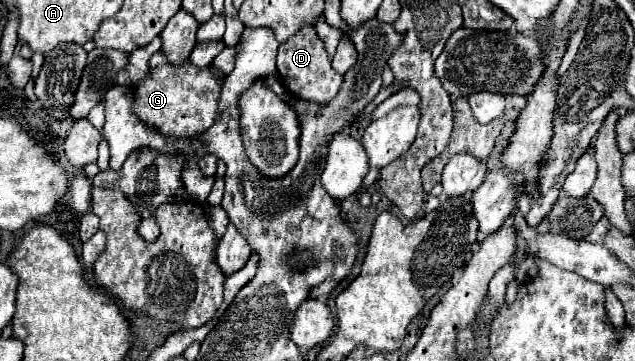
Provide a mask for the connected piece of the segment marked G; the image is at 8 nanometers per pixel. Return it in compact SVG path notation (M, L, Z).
M157 52L149 58L147 76L131 86L131 92L133 92L131 110L135 112L135 116L141 122L145 122L153 130L159 130L167 138L197 138L205 130L209 130L217 118L217 100L219 100L219 92L221 92L223 82L225 82L225 76L221 76L213 66L197 68L187 60L181 68L173 68L173 64L169 64L165 60L165 54Z

